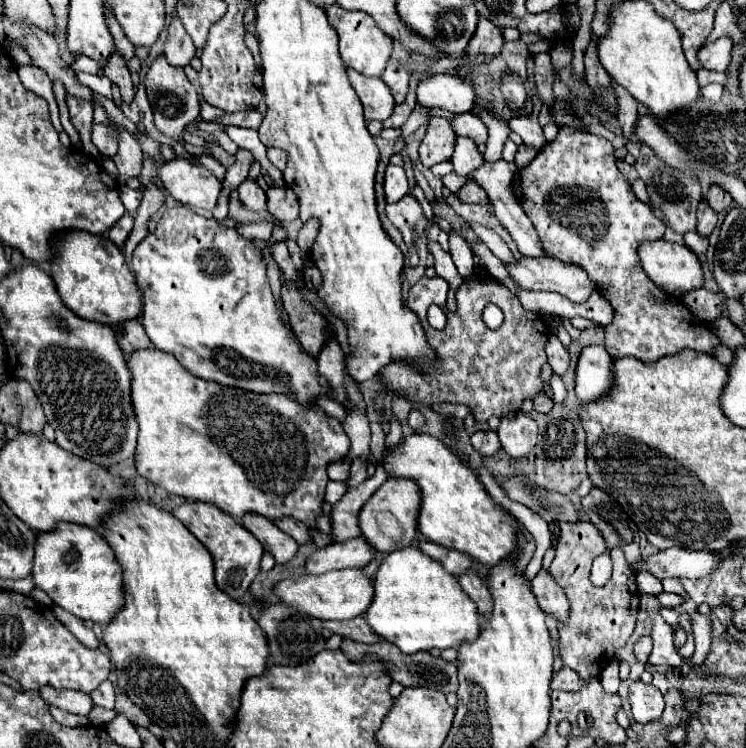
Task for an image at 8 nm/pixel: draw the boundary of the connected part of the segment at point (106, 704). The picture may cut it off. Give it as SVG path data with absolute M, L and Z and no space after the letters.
M105 680L89 696L91 696L91 700L93 700L95 706L101 706L101 708L107 708L107 710L111 710L115 706L115 692L113 692L113 684L109 680Z

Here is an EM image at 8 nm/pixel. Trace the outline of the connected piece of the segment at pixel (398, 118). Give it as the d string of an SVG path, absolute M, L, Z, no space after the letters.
M411 82L411 90L409 90L405 102L403 102L403 104L397 104L395 110L393 110L393 116L389 116L389 120L383 122L385 128L397 128L397 126L403 126L403 124L407 122L409 114L411 114L413 108L415 108L415 92L413 92L413 90L415 90L415 86L413 86L413 82Z

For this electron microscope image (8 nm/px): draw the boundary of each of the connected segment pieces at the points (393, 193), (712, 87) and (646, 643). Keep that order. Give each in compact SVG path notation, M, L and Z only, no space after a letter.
M389 164L387 172L385 172L385 198L387 198L387 202L397 202L407 192L409 192L409 184L407 184L405 170L401 166Z
M710 83L701 88L704 97L709 97L712 102L717 102L722 97L724 86L719 83Z
M649 636L639 638L639 640L635 642L635 648L633 648L635 658L637 658L641 664L647 664L649 654L651 654L651 648L653 648L653 642L651 642L651 638L649 638Z

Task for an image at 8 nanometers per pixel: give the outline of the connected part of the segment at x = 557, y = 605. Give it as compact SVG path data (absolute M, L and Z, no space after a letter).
M539 570L537 576L531 580L531 586L537 596L539 608L547 614L553 614L557 620L565 622L569 612L569 600L557 586L557 582L549 576L549 570Z

